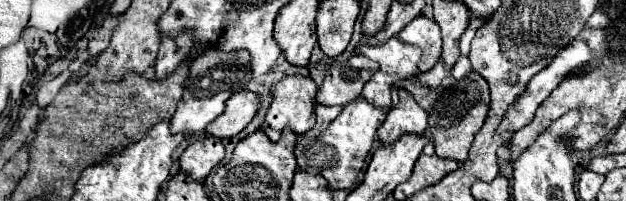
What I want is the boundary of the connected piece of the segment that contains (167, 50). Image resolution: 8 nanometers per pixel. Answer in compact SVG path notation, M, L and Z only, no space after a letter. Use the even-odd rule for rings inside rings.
M182 33L176 39L162 37L160 49L158 49L158 55L156 55L156 61L154 61L156 81L174 73L174 69L178 69L178 65L186 59L190 47L192 47L192 41L190 41L188 33Z

